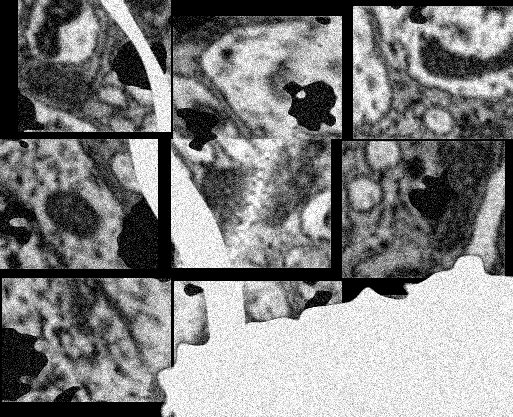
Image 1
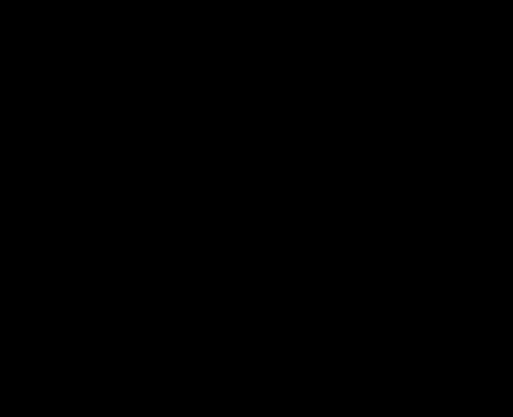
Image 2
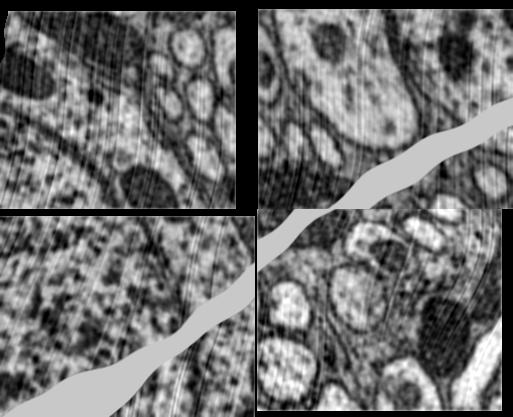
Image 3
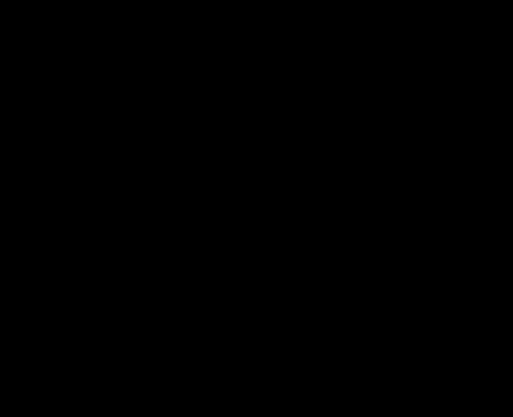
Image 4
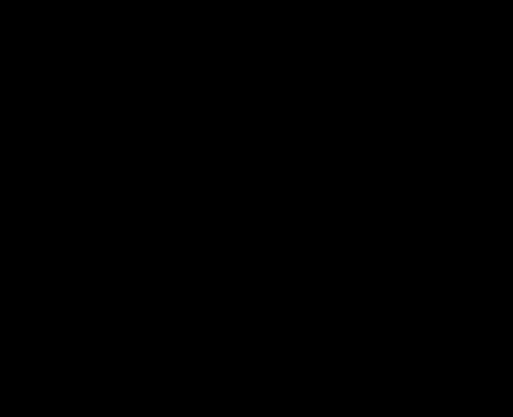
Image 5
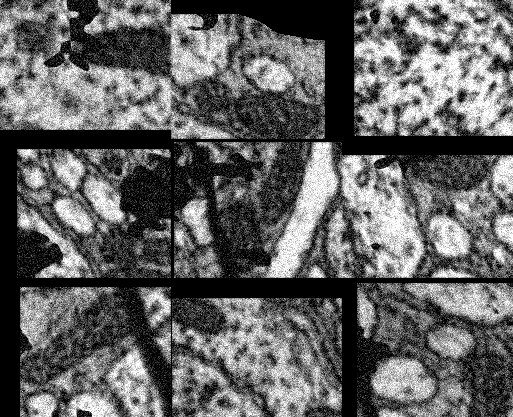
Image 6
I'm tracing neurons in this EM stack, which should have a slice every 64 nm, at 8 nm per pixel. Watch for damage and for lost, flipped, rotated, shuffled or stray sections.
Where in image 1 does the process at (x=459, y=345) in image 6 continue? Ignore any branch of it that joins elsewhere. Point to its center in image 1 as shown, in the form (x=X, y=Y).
(x=440, y=121)

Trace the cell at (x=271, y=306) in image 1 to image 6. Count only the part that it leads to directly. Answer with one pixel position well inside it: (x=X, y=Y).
(x=450, y=238)

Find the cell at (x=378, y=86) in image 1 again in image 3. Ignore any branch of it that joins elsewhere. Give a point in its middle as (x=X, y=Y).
(x=332, y=34)

